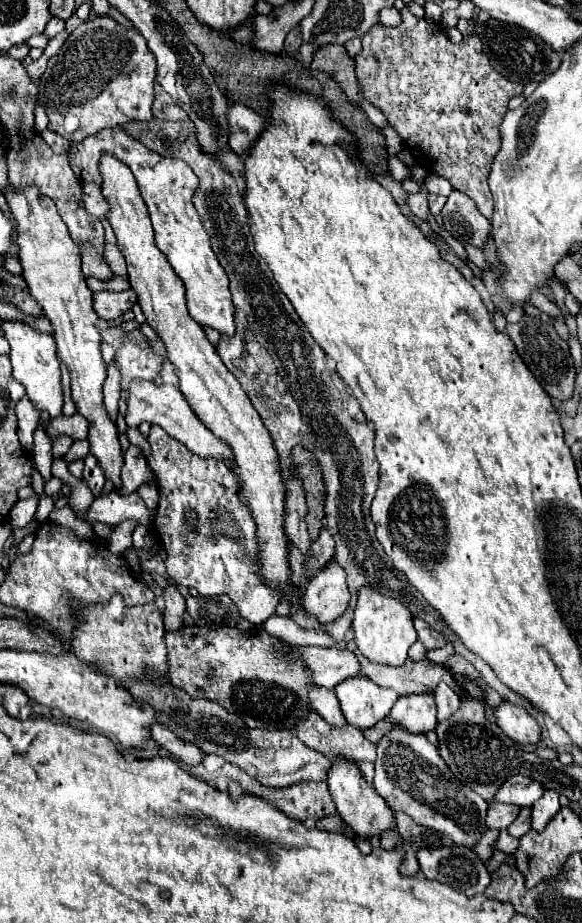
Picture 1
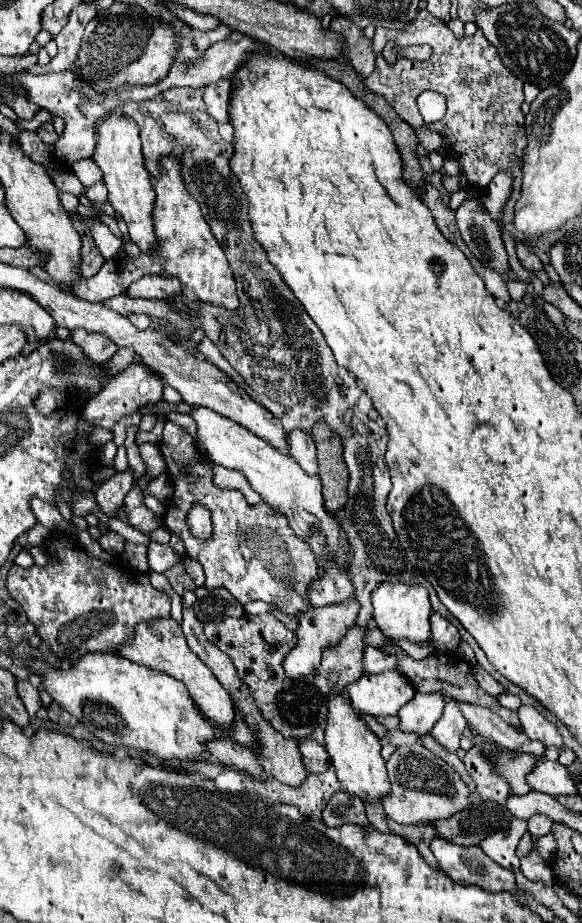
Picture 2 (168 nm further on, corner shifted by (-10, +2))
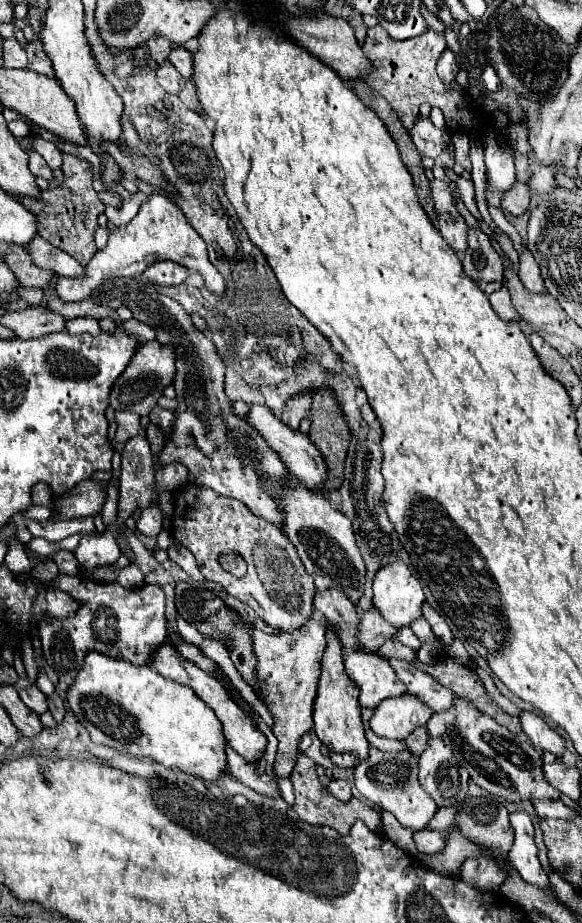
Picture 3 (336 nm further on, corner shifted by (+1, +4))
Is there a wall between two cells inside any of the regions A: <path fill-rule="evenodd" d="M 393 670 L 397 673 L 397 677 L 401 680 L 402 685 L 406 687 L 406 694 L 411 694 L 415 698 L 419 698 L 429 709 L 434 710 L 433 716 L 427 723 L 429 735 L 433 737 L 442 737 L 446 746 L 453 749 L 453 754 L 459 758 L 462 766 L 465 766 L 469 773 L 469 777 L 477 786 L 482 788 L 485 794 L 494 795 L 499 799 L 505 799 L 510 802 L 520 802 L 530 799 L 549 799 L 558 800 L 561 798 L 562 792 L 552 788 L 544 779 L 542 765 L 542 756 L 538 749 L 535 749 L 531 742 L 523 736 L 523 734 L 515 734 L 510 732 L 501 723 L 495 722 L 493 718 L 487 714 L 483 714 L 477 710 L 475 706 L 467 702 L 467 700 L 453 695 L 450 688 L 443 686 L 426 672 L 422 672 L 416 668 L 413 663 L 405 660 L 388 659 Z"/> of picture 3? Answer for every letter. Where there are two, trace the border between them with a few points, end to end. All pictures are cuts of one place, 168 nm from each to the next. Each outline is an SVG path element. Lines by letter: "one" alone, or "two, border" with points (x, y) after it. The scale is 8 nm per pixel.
A: two, border (454, 695), (453, 704), (448, 709), (434, 713)

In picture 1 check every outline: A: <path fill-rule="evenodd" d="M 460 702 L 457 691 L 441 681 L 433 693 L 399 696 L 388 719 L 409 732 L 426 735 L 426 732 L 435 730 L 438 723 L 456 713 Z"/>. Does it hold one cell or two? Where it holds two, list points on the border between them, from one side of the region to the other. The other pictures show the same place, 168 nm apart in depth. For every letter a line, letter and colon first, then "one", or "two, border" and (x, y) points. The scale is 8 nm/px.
A: two, border (433, 692), (436, 707), (438, 722)

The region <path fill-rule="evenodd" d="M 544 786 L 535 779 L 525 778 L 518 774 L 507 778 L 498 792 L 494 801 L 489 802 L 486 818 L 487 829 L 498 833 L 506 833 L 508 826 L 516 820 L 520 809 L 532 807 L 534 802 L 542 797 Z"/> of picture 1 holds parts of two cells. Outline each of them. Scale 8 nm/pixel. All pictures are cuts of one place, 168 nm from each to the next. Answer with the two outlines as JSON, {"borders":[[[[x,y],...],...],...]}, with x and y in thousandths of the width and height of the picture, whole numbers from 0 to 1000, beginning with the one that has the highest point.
{"borders":[[[[890,839],[876,841],[869,847],[863,848],[863,852],[856,853],[856,858],[849,861],[849,868],[887,872],[893,876],[914,874],[918,869],[931,863],[935,855],[930,847]]],[[[840,869],[835,886],[837,898],[851,899],[859,904],[869,902],[873,895],[887,888],[890,881],[893,881],[892,873]]]]}

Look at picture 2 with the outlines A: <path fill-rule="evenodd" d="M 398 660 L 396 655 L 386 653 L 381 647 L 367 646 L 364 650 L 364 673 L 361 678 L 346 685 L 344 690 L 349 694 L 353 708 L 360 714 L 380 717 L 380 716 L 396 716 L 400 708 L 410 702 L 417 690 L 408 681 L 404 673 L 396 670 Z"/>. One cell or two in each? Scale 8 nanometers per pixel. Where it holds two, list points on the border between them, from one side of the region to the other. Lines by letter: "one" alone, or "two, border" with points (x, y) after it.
A: two, border (394, 669), (379, 671), (365, 673)

